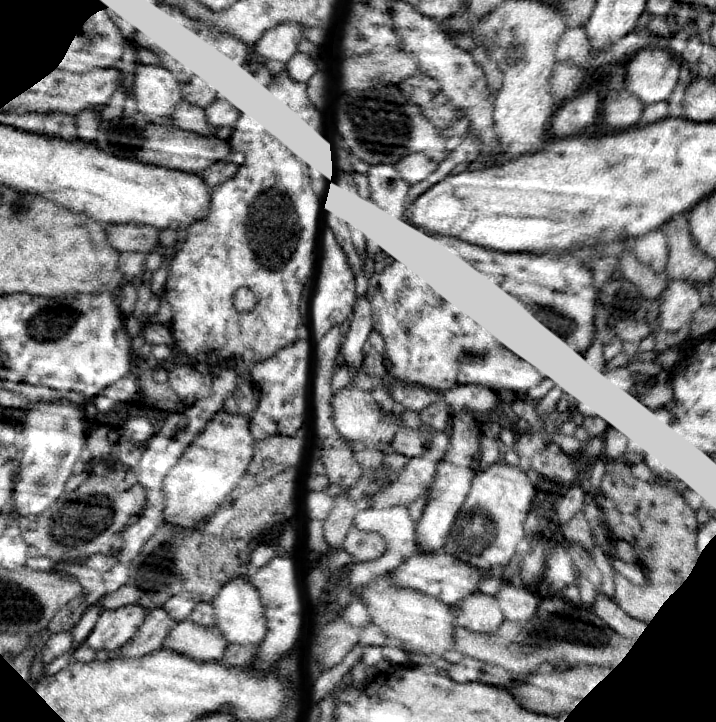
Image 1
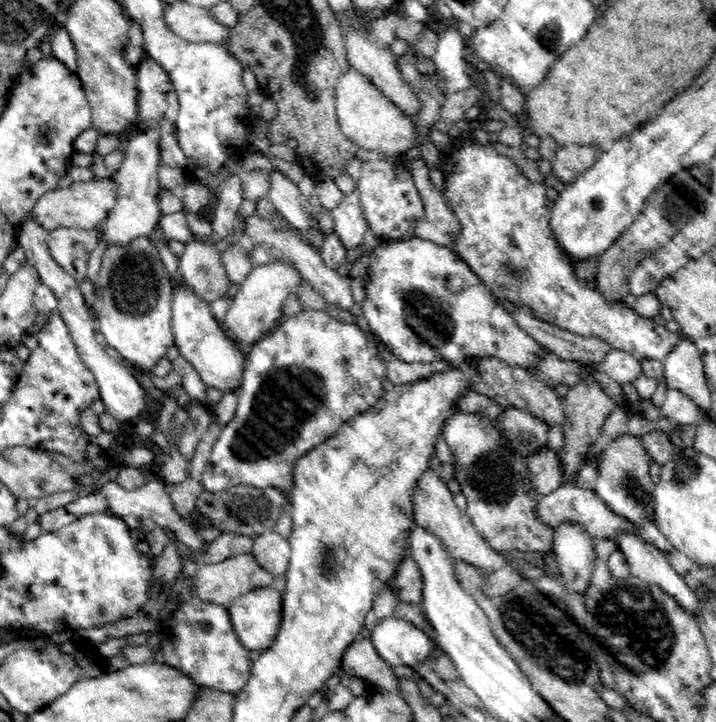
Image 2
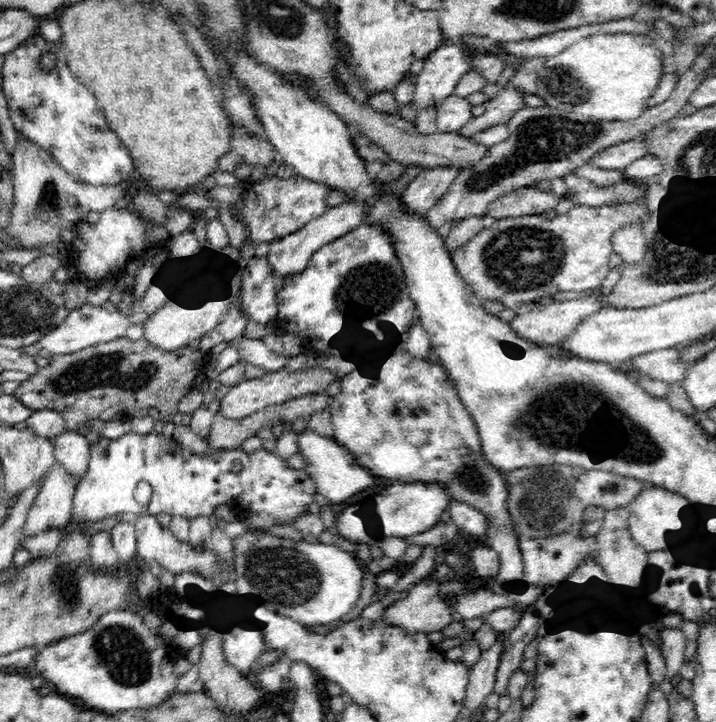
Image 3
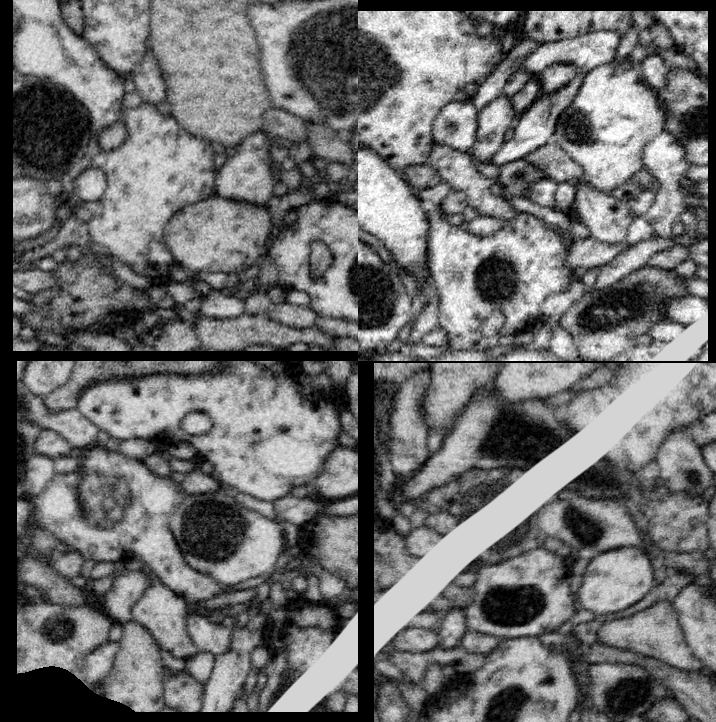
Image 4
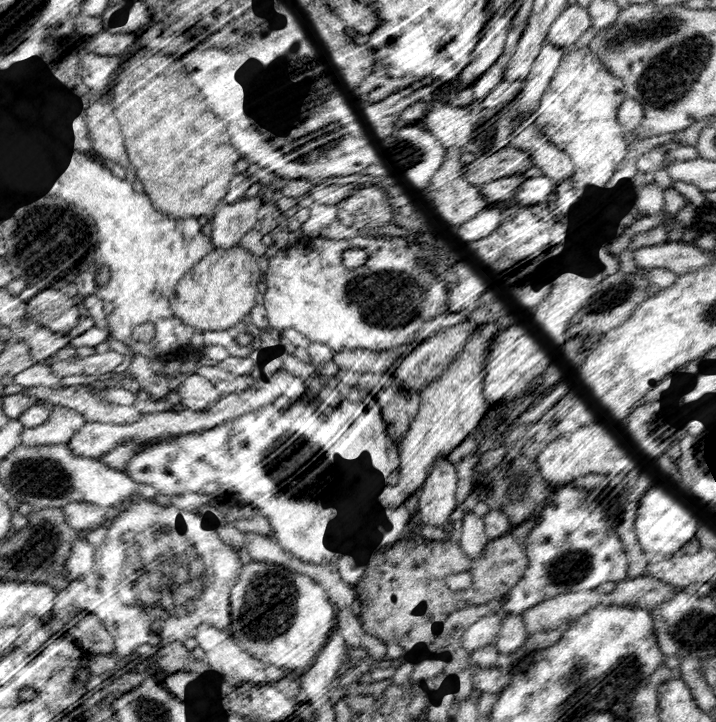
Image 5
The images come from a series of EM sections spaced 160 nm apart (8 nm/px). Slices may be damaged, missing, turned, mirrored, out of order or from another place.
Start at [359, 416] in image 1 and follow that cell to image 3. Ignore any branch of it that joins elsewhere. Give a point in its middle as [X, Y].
[338, 476]

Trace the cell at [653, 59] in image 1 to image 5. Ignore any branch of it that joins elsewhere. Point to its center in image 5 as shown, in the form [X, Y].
[707, 384]

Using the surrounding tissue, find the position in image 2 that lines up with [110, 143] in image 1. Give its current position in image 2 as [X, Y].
[678, 193]

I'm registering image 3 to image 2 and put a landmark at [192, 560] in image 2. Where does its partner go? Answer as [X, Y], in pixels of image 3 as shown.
[592, 568]

